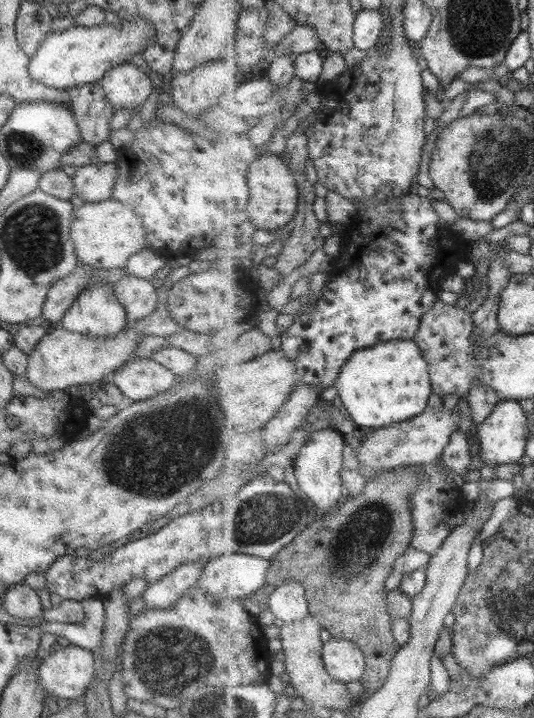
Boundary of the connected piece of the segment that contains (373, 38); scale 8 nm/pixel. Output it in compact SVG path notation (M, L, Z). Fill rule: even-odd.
M361 9L354 22L355 47L369 52L379 42L383 32L383 15L378 10Z

